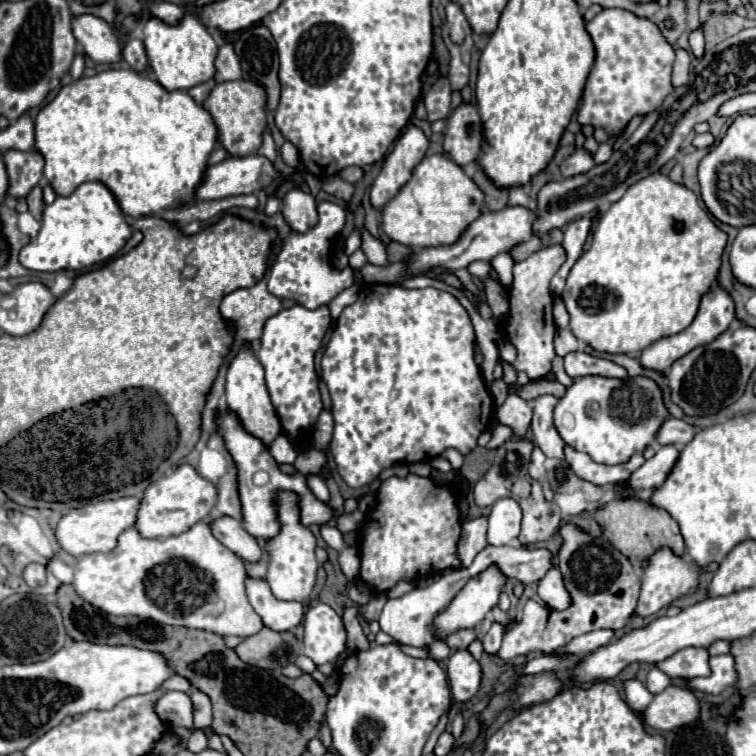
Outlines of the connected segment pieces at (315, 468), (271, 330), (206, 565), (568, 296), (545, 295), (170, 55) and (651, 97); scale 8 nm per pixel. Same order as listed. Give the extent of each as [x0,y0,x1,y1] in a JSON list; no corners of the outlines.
[[214,409,334,537],[258,305,330,437],[74,523,262,637],[562,173,726,357],[506,245,566,381],[144,13,218,91],[578,9,676,133]]

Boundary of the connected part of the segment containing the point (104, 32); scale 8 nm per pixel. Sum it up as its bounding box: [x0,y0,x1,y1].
[72,15,122,65]

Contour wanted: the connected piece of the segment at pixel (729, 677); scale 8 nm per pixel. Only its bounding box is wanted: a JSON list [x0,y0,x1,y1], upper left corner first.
[688,655,738,695]

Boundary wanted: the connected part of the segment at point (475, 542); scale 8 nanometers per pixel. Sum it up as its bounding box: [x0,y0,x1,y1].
[456,517,488,567]

